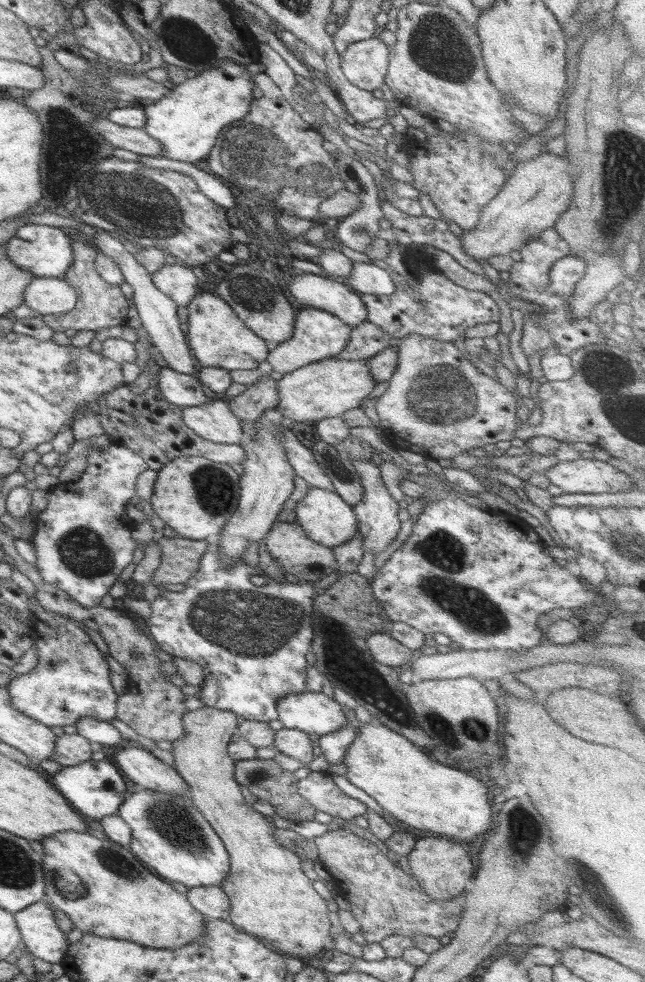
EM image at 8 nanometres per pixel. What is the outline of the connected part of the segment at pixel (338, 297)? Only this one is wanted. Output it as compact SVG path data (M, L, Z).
M303 273L288 282L289 294L303 307L321 309L336 316L351 329L366 320L366 310L360 295L341 281Z

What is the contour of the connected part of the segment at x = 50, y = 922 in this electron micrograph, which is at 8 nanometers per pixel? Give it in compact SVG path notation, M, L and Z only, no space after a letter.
M44 898L14 913L14 921L27 952L51 965L64 957L68 942L56 925L50 904Z

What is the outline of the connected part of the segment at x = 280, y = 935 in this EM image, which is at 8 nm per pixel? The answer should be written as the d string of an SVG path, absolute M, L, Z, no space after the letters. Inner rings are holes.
M205 706L185 712L181 717L184 735L171 742L170 753L174 758L171 767L187 783L187 798L216 832L227 852L228 871L218 886L227 895L230 904L227 920L238 931L258 939L271 951L310 963L323 955L323 944L331 938L325 900L311 887L312 881L303 875L299 867L301 860L273 838L273 827L263 819L263 815L244 803L239 784L234 779L235 761L226 749L230 738L236 732L237 720L239 719L231 712L221 712Z

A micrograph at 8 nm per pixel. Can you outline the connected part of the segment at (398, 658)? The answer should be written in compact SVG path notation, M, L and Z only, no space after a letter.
M383 633L370 635L365 639L365 644L367 644L367 650L371 653L373 660L388 667L400 667L413 658L410 650Z

